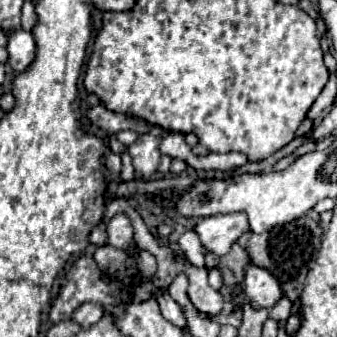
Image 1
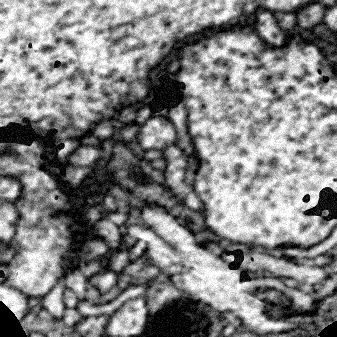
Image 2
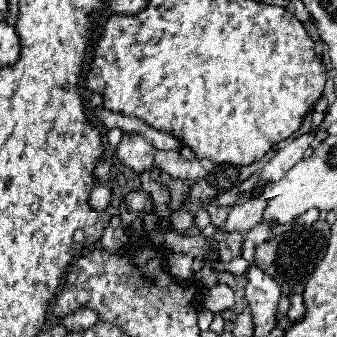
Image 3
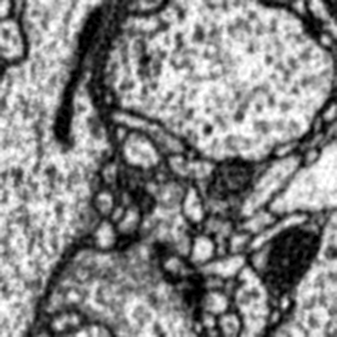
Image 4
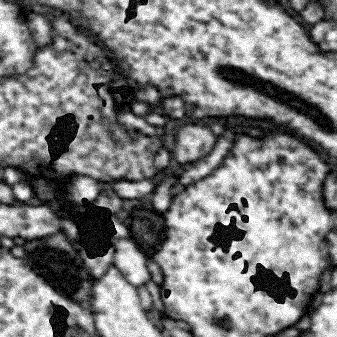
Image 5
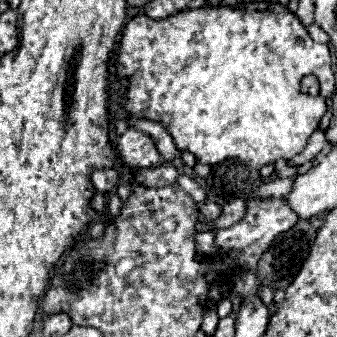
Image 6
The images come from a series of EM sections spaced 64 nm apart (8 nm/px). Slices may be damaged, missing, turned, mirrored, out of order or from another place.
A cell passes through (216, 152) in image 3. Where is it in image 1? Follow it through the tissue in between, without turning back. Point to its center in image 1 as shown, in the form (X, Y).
(205, 52)

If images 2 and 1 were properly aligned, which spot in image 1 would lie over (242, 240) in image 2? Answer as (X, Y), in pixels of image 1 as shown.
(281, 144)

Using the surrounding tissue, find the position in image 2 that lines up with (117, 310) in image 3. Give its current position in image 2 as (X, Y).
(28, 208)

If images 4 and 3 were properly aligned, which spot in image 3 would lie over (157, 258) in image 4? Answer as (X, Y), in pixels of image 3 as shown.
(165, 257)

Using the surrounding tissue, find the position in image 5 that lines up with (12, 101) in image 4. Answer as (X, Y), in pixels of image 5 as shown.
(267, 30)

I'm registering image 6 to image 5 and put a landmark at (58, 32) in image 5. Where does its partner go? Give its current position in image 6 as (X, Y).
(58, 305)

